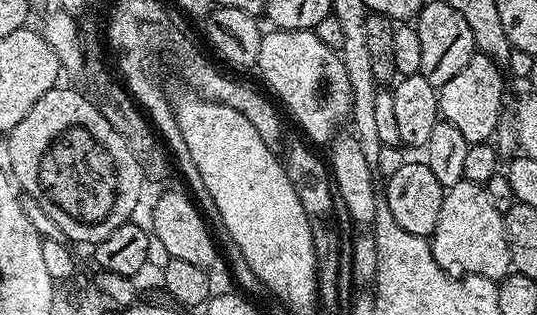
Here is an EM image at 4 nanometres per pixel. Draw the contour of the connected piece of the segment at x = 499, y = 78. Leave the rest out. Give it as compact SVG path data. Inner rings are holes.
M477 51L471 56L469 63L465 63L465 68L453 75L453 79L449 79L449 83L438 86L442 120L453 123L453 127L457 127L461 135L465 135L468 146L490 142L500 121L504 120L503 72L496 61Z

